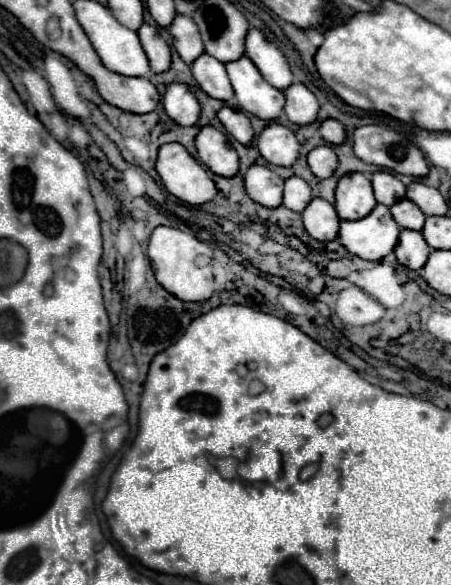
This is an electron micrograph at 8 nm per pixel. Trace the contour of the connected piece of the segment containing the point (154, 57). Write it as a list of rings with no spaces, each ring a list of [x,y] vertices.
[[[143,24],[139,28],[139,40],[143,44],[143,50],[145,50],[149,62],[151,62],[151,72],[155,72],[155,74],[167,72],[169,64],[171,64],[171,48],[159,36],[159,32],[153,26]]]

